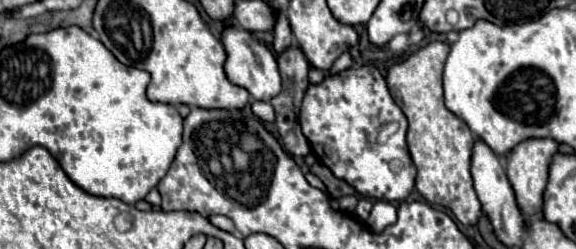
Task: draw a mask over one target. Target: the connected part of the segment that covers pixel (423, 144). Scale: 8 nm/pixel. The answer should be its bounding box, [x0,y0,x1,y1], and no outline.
[387,40,481,224]

